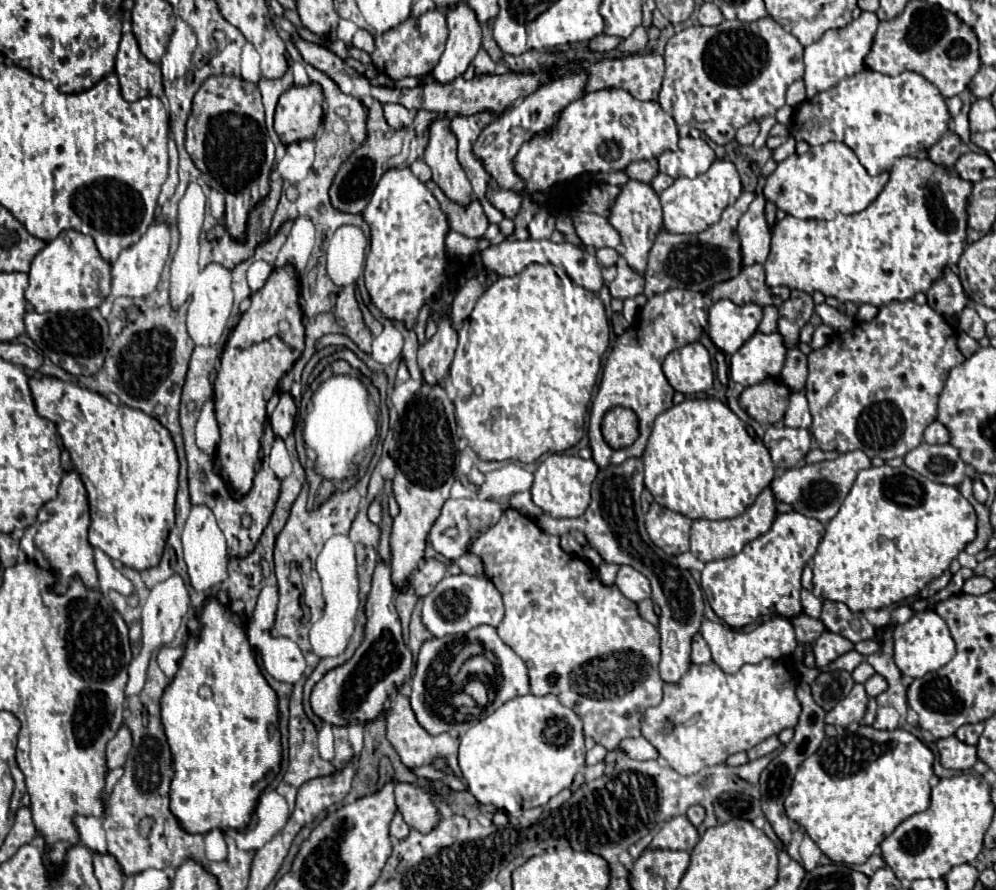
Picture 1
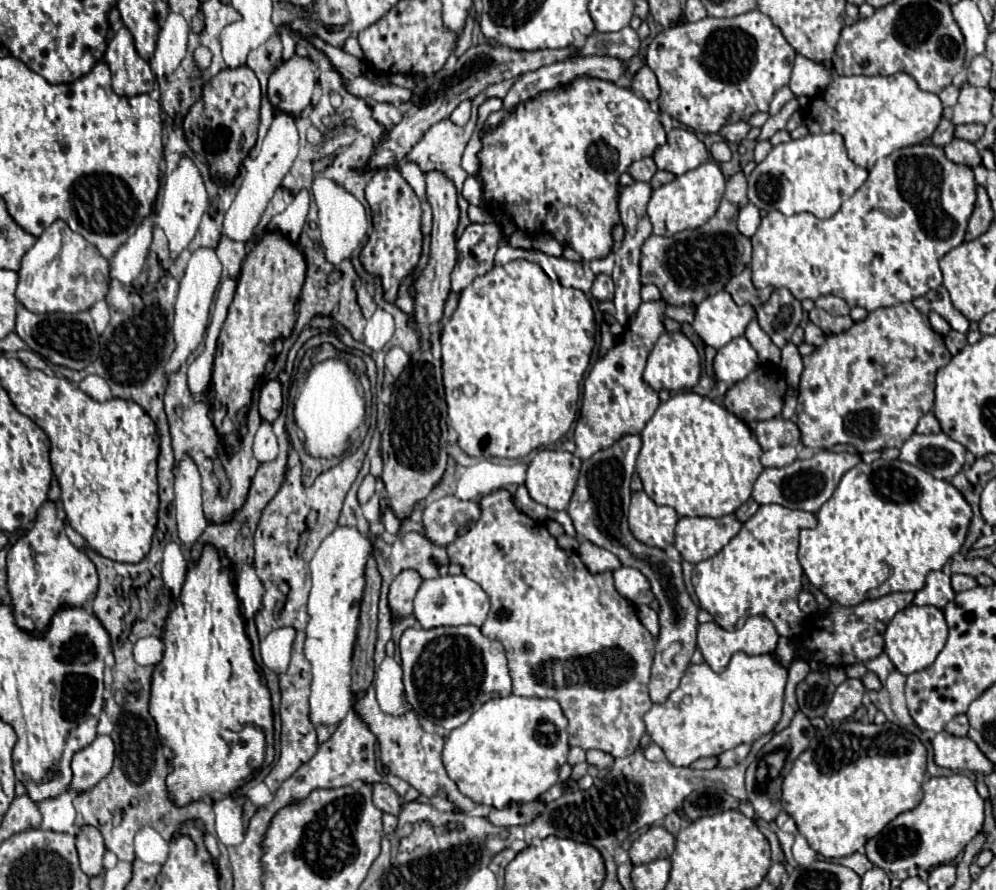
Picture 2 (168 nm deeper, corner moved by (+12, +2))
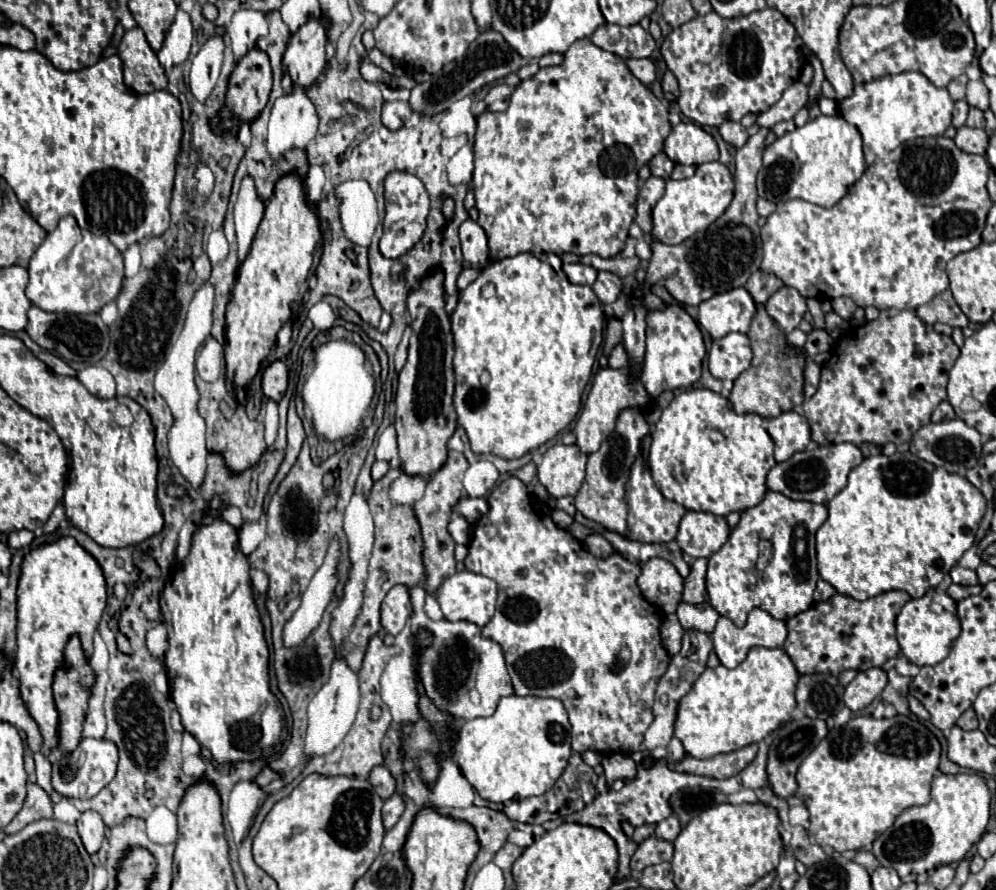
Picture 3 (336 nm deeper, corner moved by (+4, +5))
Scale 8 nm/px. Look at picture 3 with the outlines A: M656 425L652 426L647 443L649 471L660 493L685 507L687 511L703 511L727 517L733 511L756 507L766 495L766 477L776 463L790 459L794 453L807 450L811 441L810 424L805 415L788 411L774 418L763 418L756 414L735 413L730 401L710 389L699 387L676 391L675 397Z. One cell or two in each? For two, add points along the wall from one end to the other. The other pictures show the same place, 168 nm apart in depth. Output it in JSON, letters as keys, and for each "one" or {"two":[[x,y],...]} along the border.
{"A":{"two":[[766,419],[764,426],[774,443],[772,453],[773,458],[777,462]]}}

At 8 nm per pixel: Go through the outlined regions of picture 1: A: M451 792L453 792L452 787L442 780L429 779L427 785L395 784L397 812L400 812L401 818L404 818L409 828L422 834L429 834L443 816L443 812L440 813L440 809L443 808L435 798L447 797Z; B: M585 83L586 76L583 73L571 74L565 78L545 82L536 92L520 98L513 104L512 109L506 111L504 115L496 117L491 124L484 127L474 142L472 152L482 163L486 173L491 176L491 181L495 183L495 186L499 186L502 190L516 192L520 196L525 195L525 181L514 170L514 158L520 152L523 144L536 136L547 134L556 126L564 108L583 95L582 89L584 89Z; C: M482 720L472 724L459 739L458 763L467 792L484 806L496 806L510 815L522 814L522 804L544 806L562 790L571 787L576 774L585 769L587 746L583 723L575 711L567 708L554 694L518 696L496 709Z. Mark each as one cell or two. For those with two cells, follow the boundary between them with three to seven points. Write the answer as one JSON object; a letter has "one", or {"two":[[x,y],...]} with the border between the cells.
{"A":"one","B":"one","C":"one"}

